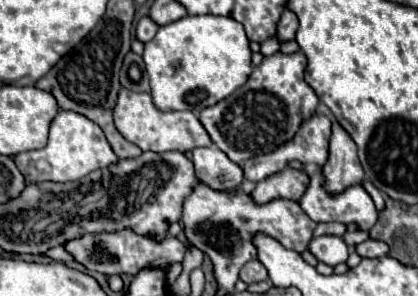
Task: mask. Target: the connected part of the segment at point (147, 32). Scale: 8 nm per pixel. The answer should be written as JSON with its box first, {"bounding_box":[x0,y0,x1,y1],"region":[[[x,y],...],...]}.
{"bounding_box":[136,17,158,43],"region":[[[142,17],[138,21],[138,27],[136,27],[136,39],[142,41],[142,43],[148,43],[158,31],[158,25],[150,21],[150,17]]]}

